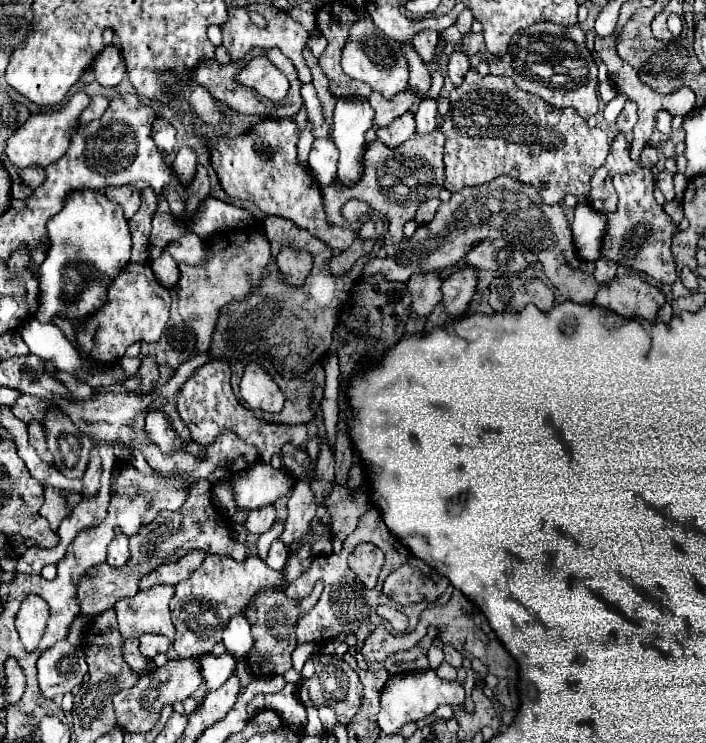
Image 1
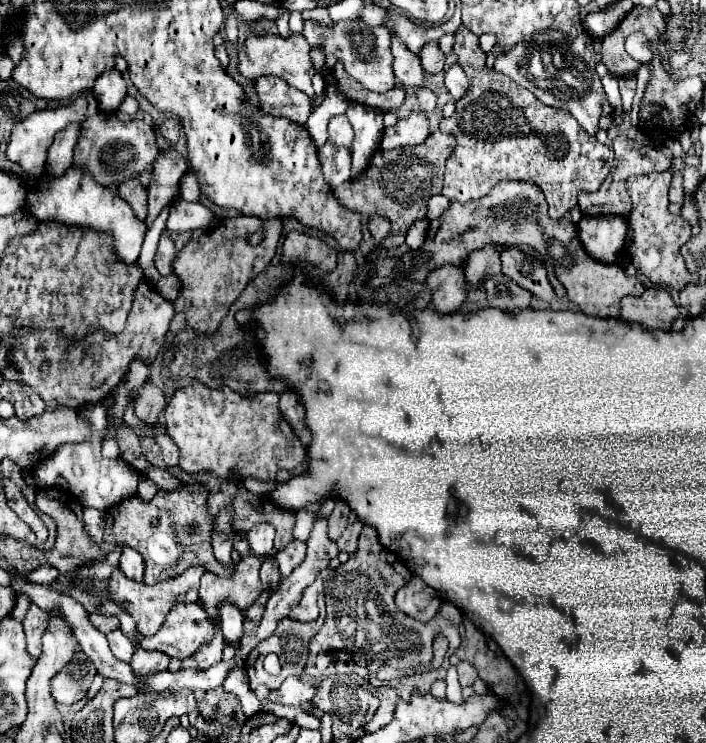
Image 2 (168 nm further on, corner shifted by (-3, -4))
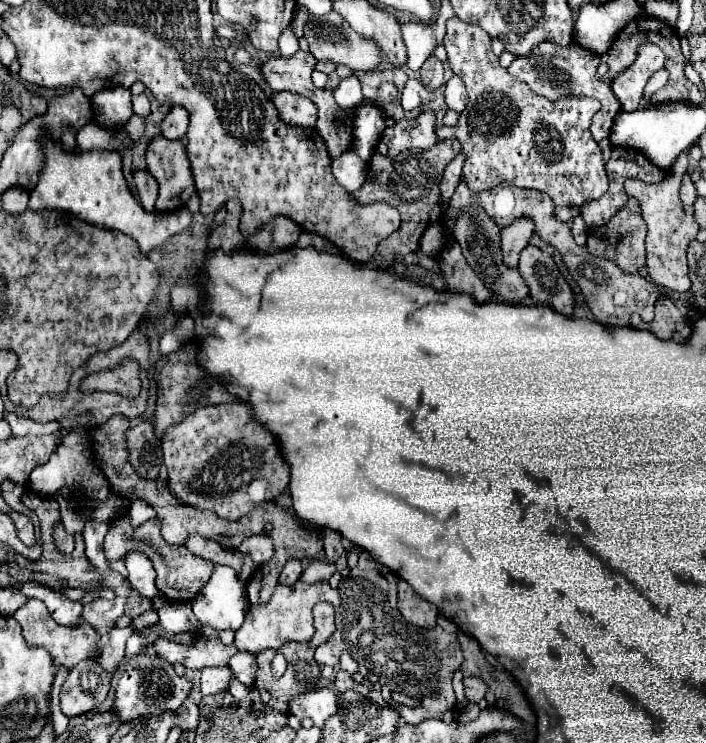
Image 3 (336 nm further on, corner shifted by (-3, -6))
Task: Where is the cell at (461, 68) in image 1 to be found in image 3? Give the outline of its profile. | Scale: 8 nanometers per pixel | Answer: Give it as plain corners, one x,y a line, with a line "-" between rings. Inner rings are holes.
453,75
447,85
445,85
445,103
449,105
449,109
461,113
465,109
465,103
467,103
467,93
465,93
465,85
463,81

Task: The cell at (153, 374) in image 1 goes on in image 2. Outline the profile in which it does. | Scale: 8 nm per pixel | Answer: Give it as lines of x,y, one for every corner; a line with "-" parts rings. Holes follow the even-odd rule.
149,381
143,383
141,389
137,389
133,395
131,395
131,403
135,407
135,415
147,423
147,425
155,425
159,413
163,411
163,407
167,405
165,401
165,395
159,387
151,385

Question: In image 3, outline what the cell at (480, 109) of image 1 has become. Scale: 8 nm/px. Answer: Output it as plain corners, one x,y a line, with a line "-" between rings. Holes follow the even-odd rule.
457,17
447,21
443,45
447,49
451,71
463,71
461,79
467,87
469,103
455,127
437,127
437,137
461,141
463,153
467,155
467,161
463,165
463,179
471,191
477,193
491,189
499,183
509,183
521,189
537,189
549,193
555,203
557,219
565,223
573,221
573,217
581,213
583,203
599,199
607,191
609,179
605,173
601,149
589,133
591,117
599,111
599,101
591,97
561,97
557,101
549,101
533,93
527,83
511,77
509,71
499,65
499,57
491,49
491,37
483,29

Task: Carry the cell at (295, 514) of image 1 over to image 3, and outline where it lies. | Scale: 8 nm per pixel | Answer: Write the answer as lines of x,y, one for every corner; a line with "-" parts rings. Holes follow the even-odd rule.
297,559
287,561
287,565
283,567
283,571
279,575
279,583
281,585
293,585
301,577
301,571
303,571
303,567
301,567
301,563

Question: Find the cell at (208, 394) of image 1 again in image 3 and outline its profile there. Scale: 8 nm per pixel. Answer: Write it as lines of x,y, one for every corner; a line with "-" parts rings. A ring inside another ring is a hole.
223,403
197,409
179,425
173,425
165,431
161,439
161,449
171,495
175,495
183,505
193,505
203,511
211,511
227,521
239,521
239,517
251,513
255,505
275,501
289,483
289,467
279,455
275,437
253,419
251,407
247,403

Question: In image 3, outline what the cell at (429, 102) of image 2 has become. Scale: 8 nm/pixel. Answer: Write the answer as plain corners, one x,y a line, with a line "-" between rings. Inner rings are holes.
409,79
403,87
403,93
401,93
403,109
411,111
423,103
427,103
427,89
421,85
419,79

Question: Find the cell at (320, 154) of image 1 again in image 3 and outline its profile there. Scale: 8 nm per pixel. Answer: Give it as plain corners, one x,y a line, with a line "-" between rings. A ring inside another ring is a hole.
353,149
343,153
339,159
333,159
333,175
349,193
355,193
365,181
365,167
367,163
357,157

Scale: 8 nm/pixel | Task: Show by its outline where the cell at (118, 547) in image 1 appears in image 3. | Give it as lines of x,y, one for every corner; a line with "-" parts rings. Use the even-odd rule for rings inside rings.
133,551
125,557
125,567
129,571
127,579
129,579
131,587
141,597
155,601
155,609
159,609
165,603
165,599
163,599
163,593
159,593
159,589
155,587
155,569
153,569
151,561
143,553

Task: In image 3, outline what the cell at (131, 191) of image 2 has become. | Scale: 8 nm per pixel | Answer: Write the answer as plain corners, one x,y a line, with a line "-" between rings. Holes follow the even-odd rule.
135,171
135,185
137,185
137,191
139,191
139,197
141,197
141,205
147,213
155,211
155,201
157,201
157,191
159,191
159,185
153,181
151,173
149,171

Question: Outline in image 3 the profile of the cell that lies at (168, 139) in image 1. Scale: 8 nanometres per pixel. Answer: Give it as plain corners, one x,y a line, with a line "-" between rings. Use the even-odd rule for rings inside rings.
173,105
167,117
161,121
161,133
167,139
183,139
189,125
189,113
181,105

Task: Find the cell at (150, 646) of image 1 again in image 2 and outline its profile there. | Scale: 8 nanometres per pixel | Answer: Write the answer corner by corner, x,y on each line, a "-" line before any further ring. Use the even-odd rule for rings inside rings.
141,647
135,649
135,655
131,659
131,667
137,675
149,675
167,669
169,655
163,655
161,651
145,651

